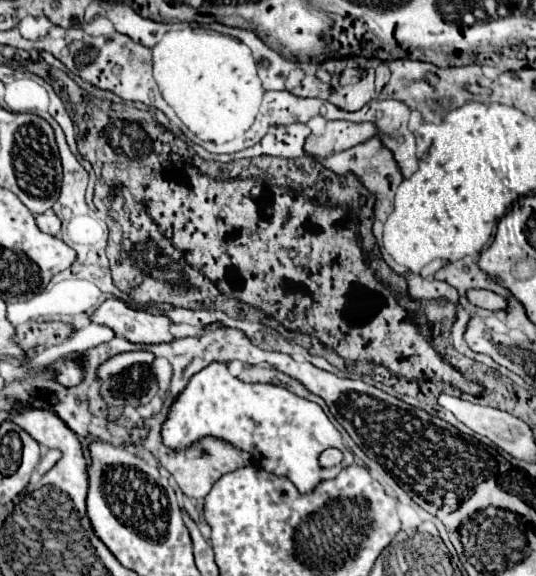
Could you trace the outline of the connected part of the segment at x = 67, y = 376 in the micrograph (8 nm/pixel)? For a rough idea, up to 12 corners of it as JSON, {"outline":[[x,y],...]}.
{"outline":[[59,358],[47,368],[55,382],[73,388],[83,380],[83,362]]}

